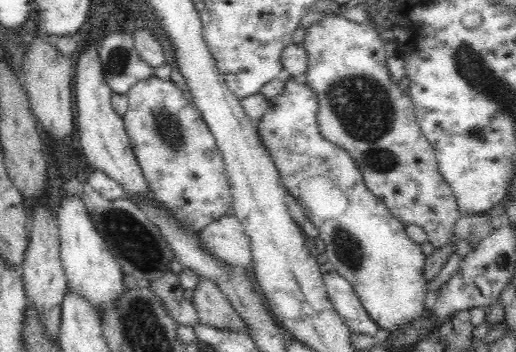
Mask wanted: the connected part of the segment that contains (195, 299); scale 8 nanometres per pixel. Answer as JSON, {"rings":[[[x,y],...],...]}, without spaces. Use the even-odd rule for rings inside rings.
{"rings":[[[199,276],[199,284],[193,290],[191,302],[196,308],[200,322],[234,332],[244,329],[242,318],[234,312],[228,298],[212,280]]]}

